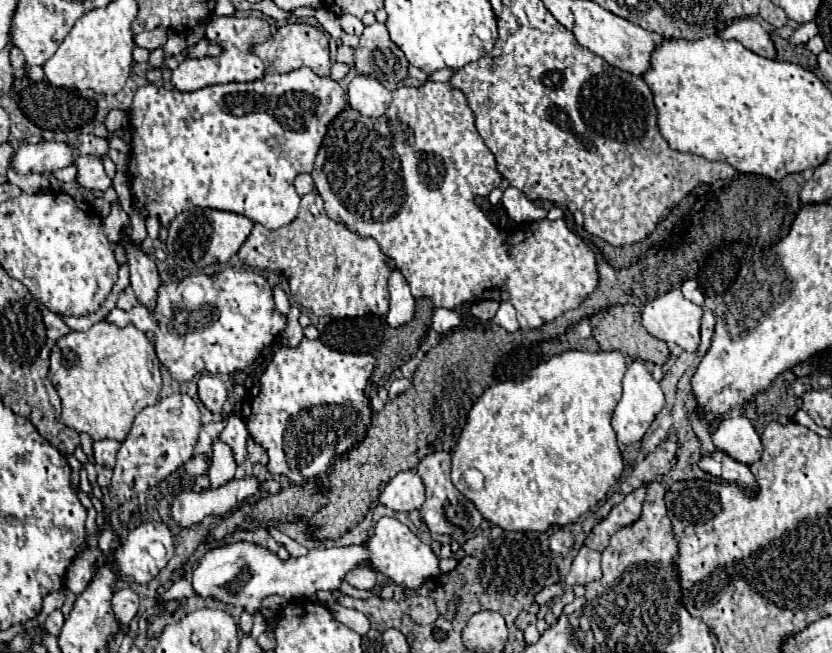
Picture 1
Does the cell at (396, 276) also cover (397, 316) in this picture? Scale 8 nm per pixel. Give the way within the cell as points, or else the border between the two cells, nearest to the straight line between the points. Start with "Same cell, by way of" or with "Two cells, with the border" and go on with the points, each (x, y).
Same cell, by way of (398, 296)

